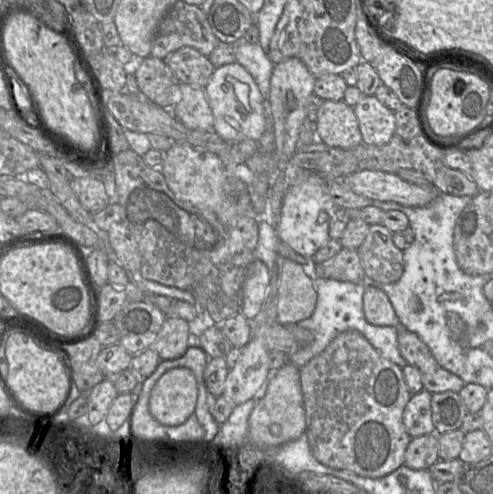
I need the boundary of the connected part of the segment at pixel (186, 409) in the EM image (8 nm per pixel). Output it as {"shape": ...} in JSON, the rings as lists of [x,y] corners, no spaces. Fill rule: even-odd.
{"shape":[[[186,367],[166,371],[153,386],[149,396],[149,411],[162,425],[177,426],[193,413],[198,397],[194,373]]]}

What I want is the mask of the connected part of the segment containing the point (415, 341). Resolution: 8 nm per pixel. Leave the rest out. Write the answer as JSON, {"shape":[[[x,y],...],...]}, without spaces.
{"shape":[[[400,328],[398,346],[407,364],[418,369],[424,390],[431,394],[446,391],[459,393],[464,387],[465,382],[441,367],[429,347],[414,332]]]}

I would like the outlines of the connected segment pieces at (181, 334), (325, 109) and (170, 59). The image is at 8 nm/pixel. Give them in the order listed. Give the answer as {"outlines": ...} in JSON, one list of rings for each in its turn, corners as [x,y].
{"outlines":[[[[166,316],[152,348],[161,360],[173,360],[179,358],[190,345],[188,321],[178,316]]],[[[324,100],[315,123],[316,139],[329,147],[348,149],[362,143],[354,108],[344,100]]],[[[189,46],[170,53],[164,62],[180,83],[196,89],[204,89],[215,70],[208,56]]]]}

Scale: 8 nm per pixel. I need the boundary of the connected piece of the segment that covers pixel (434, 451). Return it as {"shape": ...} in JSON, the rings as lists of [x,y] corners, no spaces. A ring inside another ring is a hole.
{"shape":[[[435,433],[411,439],[404,465],[412,470],[428,470],[438,460],[438,435]]]}

